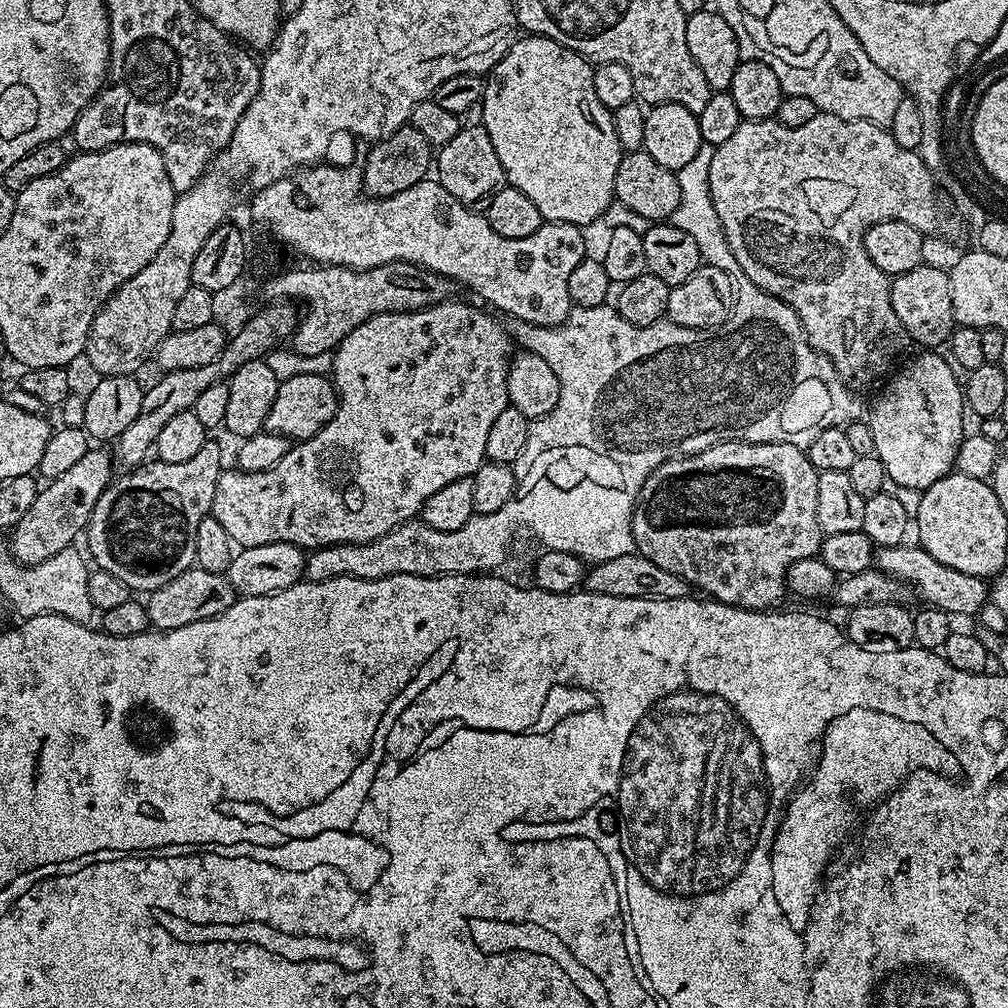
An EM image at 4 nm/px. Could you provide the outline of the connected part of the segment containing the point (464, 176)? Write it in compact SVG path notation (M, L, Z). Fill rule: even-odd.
M479 123L469 128L468 125L462 126L450 142L439 145L434 156L434 172L437 172L439 184L462 201L464 207L471 209L491 200L492 195L506 184L502 162L498 162L498 154L494 154L494 142L490 142L490 134L486 134Z

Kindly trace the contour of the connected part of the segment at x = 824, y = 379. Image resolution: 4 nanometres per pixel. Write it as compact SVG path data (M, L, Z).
M701 143L698 154L694 154L693 160L686 162L686 166L682 166L682 170L675 172L678 178L678 190L682 190L682 198L678 202L678 210L674 210L670 222L674 226L678 226L678 230L686 230L686 234L690 234L690 238L694 238L694 242L698 242L698 250L703 263L718 266L734 278L734 307L732 313L726 318L726 322L715 330L687 328L671 322L661 322L639 328L630 322L626 322L626 318L622 318L617 314L615 307L609 306L607 303L598 306L586 306L585 308L573 307L562 323L550 328L541 328L538 324L528 324L522 320L509 319L506 324L509 337L521 349L546 358L546 366L550 366L550 370L554 370L554 374L558 374L558 386L560 387L558 404L554 406L554 410L550 410L550 414L529 423L523 455L523 459L528 460L528 469L522 472L519 477L516 493L512 495L512 500L506 502L506 506L502 506L502 510L498 510L494 514L486 514L485 516L473 514L470 522L466 522L466 526L462 526L462 530L443 532L442 530L434 530L430 525L423 522L409 522L400 524L394 530L382 534L382 538L371 540L365 544L331 544L325 548L309 551L304 565L304 576L309 581L326 582L339 576L377 580L394 574L414 574L415 576L484 574L489 570L499 569L496 567L503 562L504 555L507 554L508 547L512 544L512 528L525 528L534 539L541 540L544 543L545 549L553 548L554 550L562 550L566 554L574 554L581 562L597 564L598 562L606 562L610 558L622 558L622 554L630 554L636 551L636 543L632 533L632 510L636 507L636 502L640 498L642 486L646 482L646 478L650 478L653 470L665 464L667 460L677 460L679 456L693 456L710 446L722 443L723 440L745 440L751 444L789 444L806 450L810 446L810 442L814 442L814 438L818 438L818 434L822 434L822 430L838 428L851 421L861 419L860 400L852 393L855 391L840 377L838 370L834 370L830 358L826 358L809 344L807 336L804 335L802 322L794 309L786 302L782 302L768 292L764 292L758 286L754 286L754 282L750 282L750 278L746 278L742 266L738 266L738 258L734 258L734 254L730 250L730 242L726 242L722 222L718 222L718 210L714 210L714 198L710 198L710 158L714 158L715 153L716 150L713 145Z

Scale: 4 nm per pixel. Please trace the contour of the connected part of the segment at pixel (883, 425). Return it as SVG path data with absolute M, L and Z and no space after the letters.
M920 354L924 356L916 356L884 389L880 392L880 397L872 404L872 413L867 413L866 422L870 426L870 434L874 434L874 455L882 462L882 466L886 470L888 480L891 483L896 483L898 487L904 488L900 490L923 490L934 486L934 482L938 482L942 477L947 476L949 472L953 471L956 455L960 449L960 443L964 440L966 429L964 429L964 416L966 417L966 405L964 403L964 390L962 381L954 378L953 372L950 371L947 359L940 354Z

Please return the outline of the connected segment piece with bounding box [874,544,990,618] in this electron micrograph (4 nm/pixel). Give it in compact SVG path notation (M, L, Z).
M899 544L893 548L879 549L874 561L875 567L908 585L915 595L917 592L924 599L925 605L941 608L953 618L979 617L984 604L990 600L990 584L985 577L962 574L962 570L954 570L954 566L942 566L942 562L934 559L926 549L919 546L908 547Z

